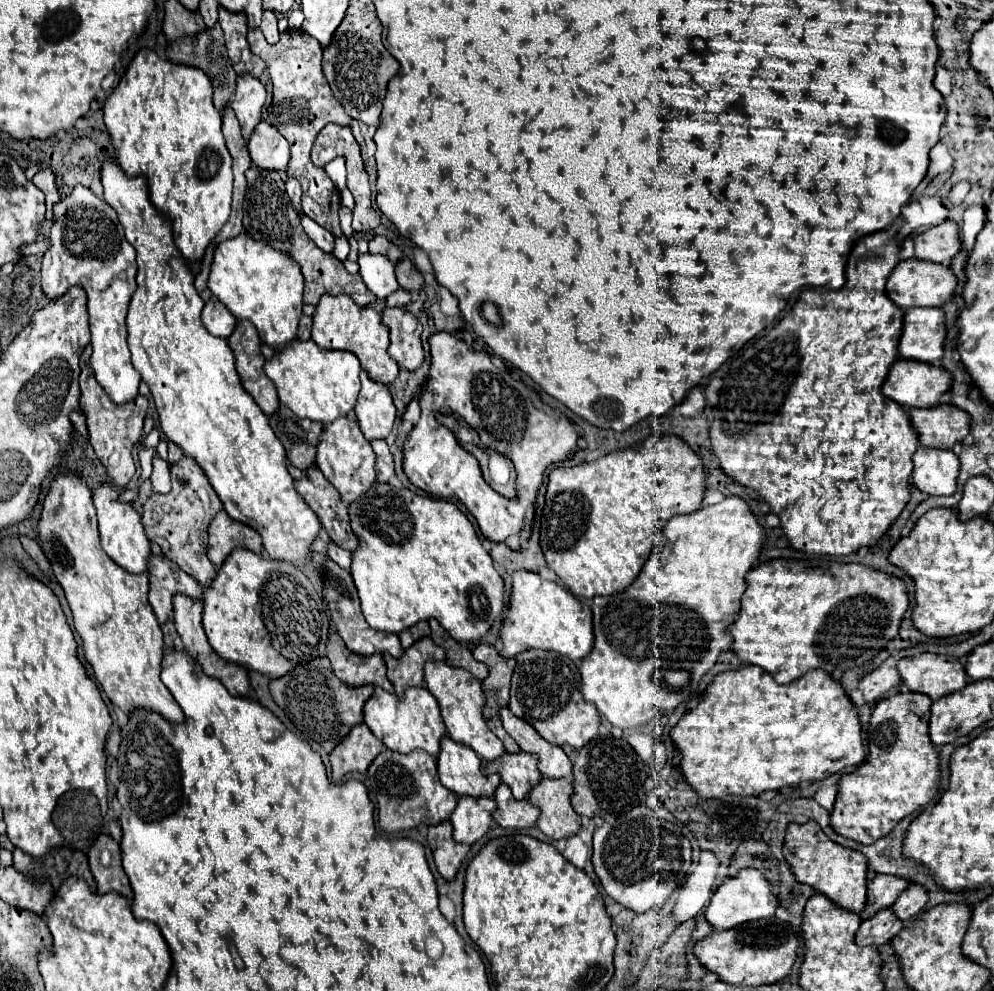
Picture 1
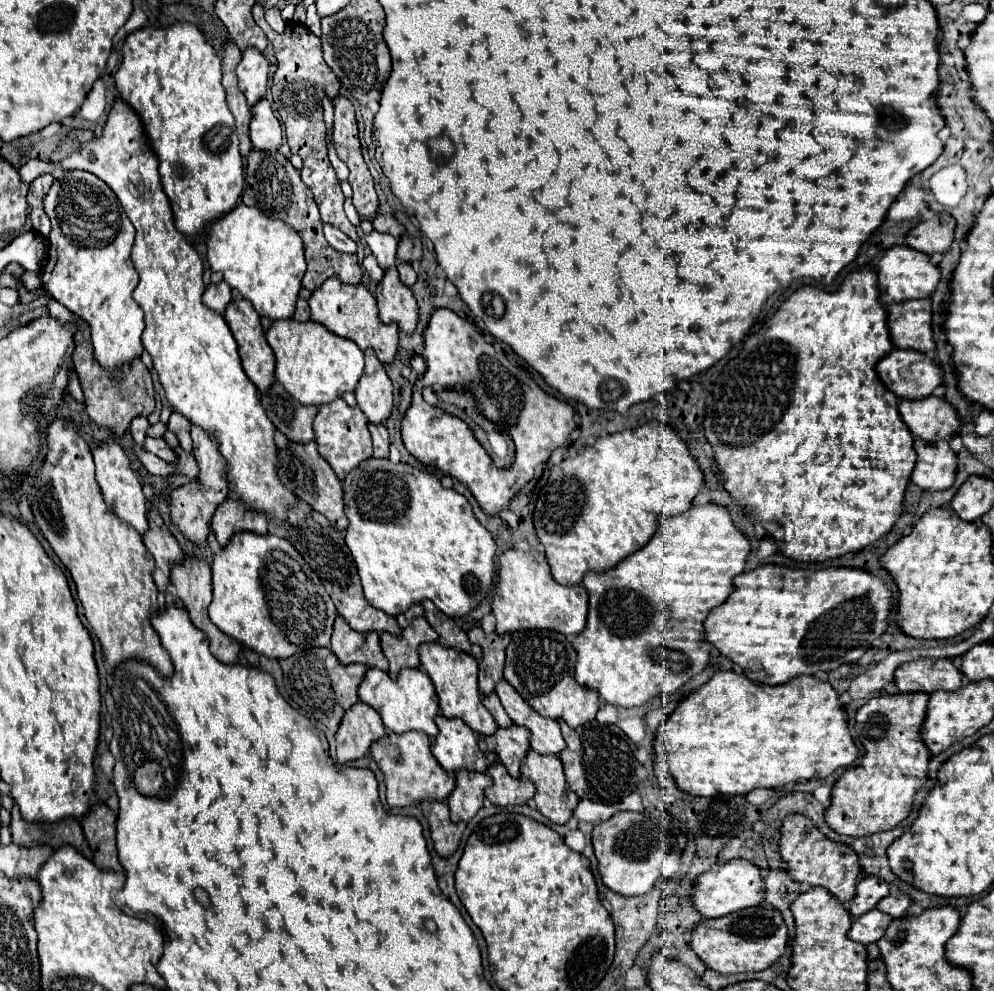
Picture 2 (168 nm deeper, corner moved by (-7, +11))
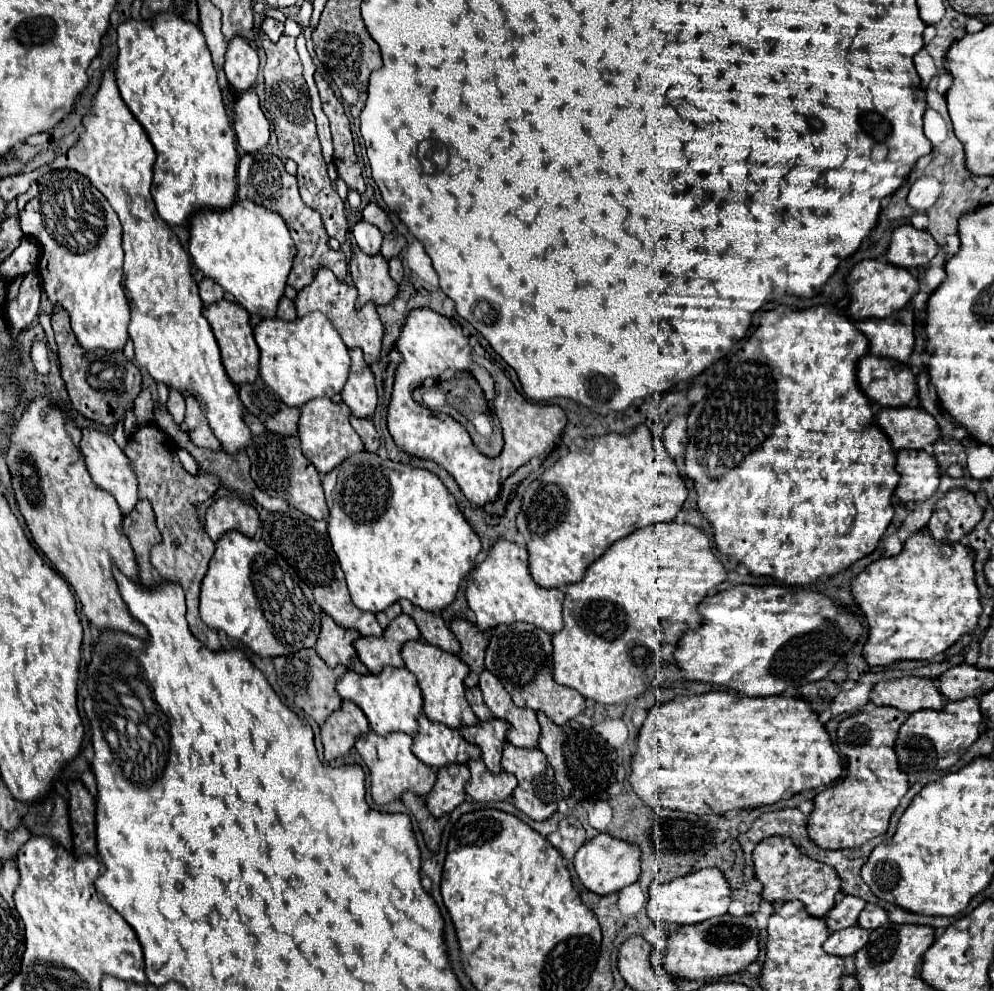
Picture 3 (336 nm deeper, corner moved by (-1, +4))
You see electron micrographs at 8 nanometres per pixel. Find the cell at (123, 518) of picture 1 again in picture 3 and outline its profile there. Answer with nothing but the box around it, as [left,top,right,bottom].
[80,427,138,513]

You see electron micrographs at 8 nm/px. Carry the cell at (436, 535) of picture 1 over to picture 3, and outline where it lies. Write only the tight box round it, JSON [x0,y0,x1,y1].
[322,451,482,613]

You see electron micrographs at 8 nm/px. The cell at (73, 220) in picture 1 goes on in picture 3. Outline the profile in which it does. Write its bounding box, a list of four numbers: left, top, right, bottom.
[20,169,130,351]

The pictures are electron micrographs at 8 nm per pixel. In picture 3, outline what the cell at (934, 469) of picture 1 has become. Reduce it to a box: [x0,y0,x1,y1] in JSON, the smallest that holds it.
[894,451,938,503]

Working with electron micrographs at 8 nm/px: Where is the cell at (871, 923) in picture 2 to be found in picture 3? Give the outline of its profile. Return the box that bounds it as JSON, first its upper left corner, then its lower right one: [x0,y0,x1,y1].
[824,927,870,957]

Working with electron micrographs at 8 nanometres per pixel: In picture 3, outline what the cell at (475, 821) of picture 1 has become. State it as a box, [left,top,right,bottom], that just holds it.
[426,765,470,817]

